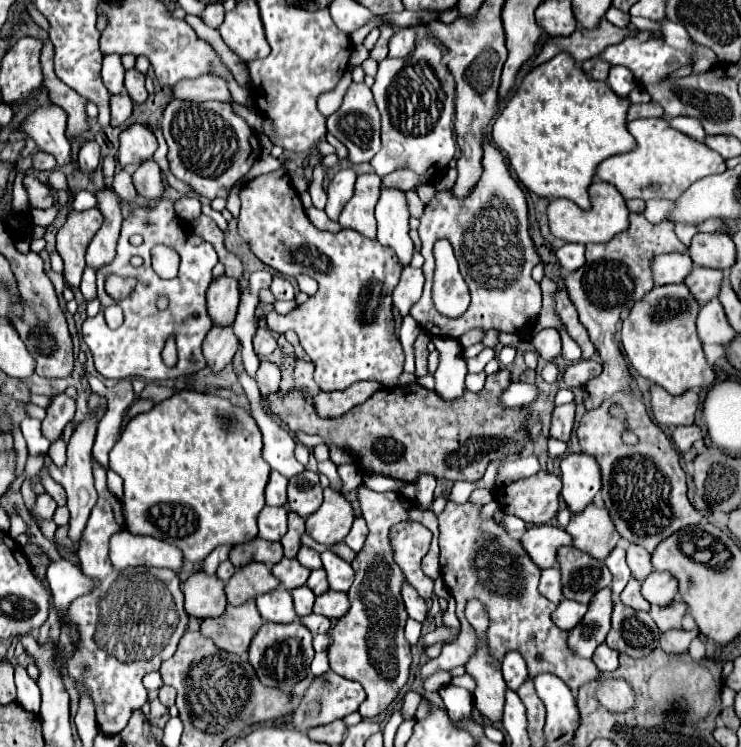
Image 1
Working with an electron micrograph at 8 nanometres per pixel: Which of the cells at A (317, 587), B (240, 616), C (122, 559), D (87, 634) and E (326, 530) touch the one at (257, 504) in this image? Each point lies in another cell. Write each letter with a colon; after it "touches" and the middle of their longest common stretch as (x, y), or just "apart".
A: apart
B: apart
C: touches (160, 540)
D: touches (122, 513)
E: apart

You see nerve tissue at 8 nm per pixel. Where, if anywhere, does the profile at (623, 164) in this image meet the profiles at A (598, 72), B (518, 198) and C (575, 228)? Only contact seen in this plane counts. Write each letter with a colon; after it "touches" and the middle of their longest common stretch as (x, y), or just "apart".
A: apart
B: apart
C: touches (613, 185)

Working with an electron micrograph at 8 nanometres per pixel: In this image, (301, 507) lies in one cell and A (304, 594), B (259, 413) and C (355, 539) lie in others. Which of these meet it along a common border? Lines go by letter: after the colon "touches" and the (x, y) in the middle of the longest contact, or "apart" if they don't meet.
A: apart
B: touches (297, 474)
C: apart

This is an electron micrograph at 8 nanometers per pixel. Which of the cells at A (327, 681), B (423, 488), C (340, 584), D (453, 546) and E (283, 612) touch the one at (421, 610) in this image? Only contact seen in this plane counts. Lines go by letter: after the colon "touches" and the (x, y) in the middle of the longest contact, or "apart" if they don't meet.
A: apart
B: apart
C: apart
D: apart
E: apart

